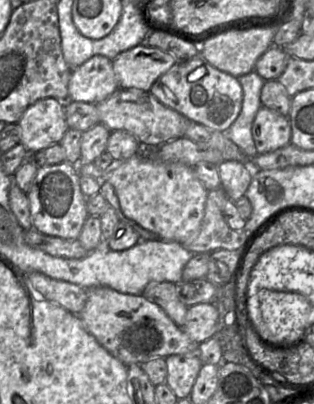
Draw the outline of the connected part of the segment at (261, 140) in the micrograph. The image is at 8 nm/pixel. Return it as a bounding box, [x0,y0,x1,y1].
[252,106,291,154]

